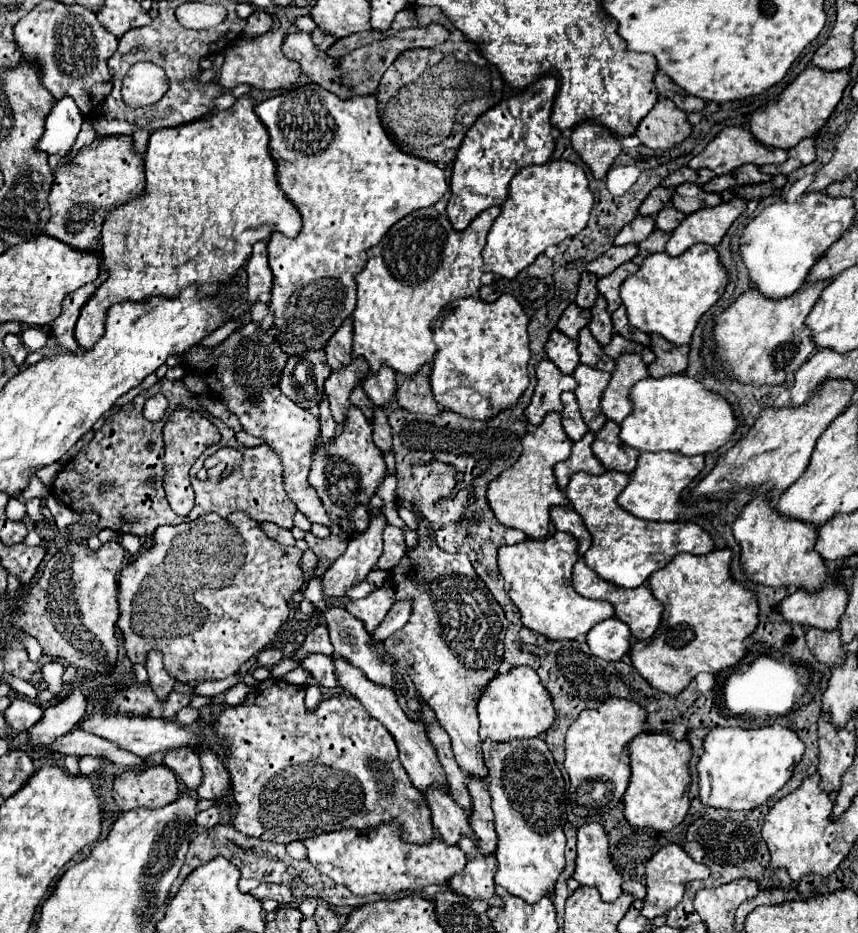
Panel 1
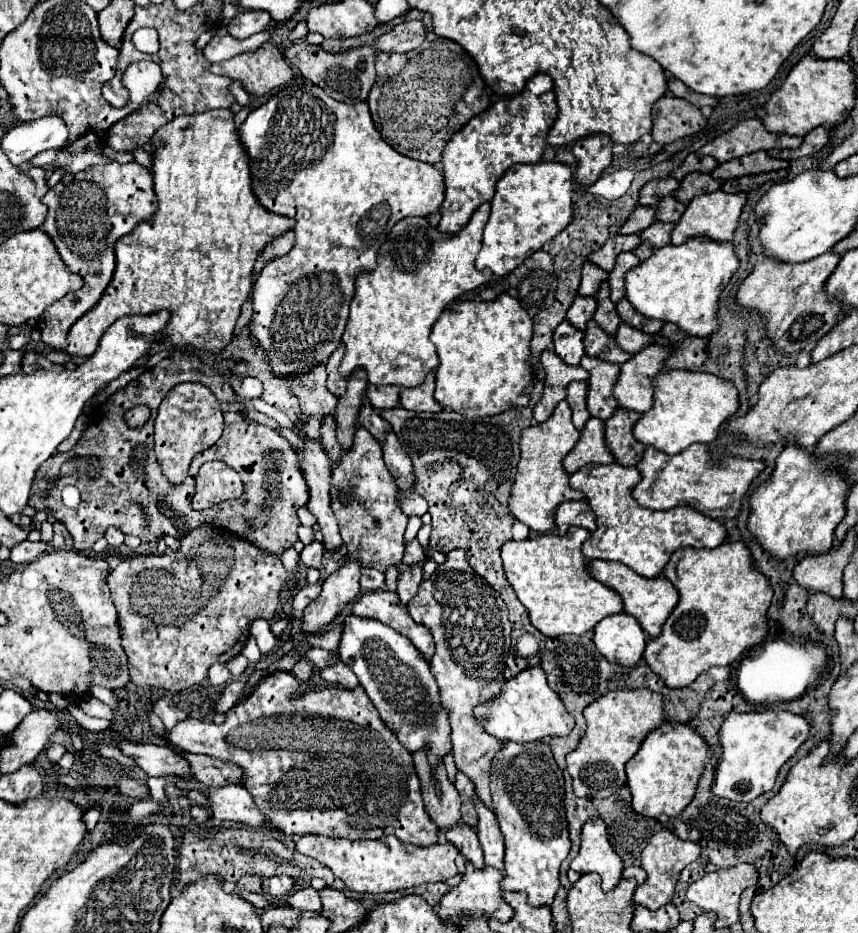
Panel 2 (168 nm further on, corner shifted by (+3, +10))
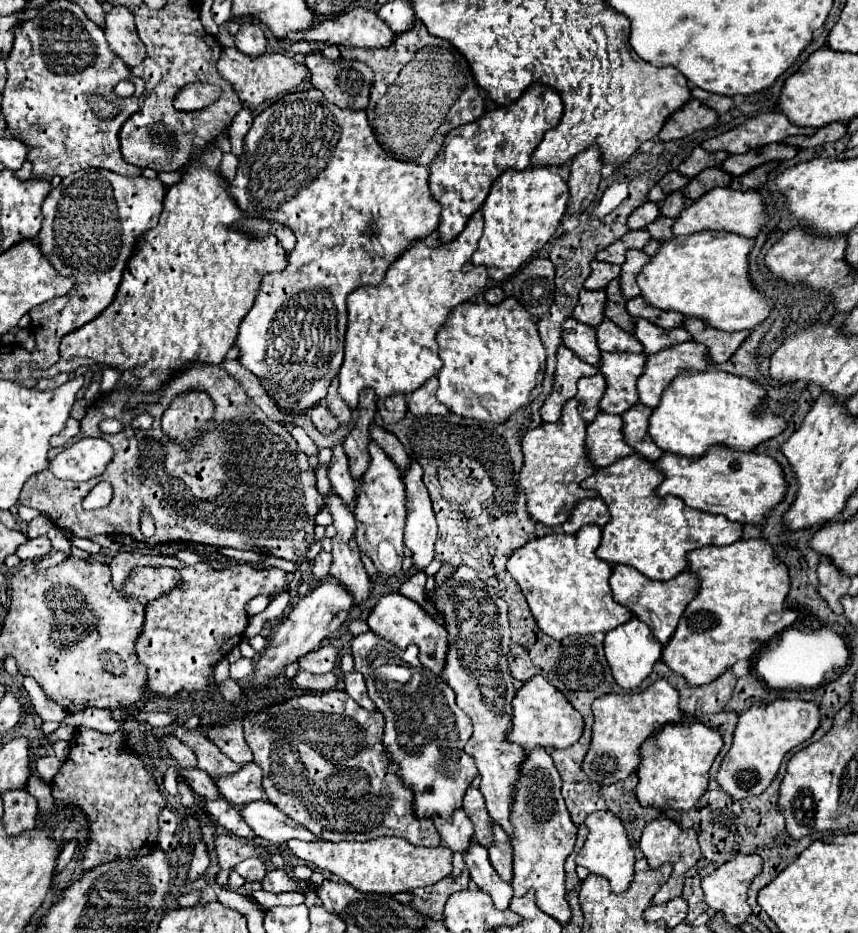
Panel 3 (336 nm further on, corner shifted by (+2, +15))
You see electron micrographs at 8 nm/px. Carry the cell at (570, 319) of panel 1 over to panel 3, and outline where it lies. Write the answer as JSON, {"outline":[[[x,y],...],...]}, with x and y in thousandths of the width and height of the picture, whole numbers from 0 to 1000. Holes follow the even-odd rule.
{"outline":[[[679,310],[675,316],[675,327],[670,329],[668,340],[677,346],[696,350],[705,342],[705,312],[684,312]]]}

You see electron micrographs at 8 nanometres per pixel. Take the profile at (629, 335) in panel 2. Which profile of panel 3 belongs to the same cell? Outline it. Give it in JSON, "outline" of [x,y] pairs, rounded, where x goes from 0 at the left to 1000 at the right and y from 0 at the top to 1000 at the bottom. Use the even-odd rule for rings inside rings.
{"outline":[[[742,342],[740,361],[749,368],[754,380],[761,380],[770,374],[777,374],[777,372],[796,368],[796,365],[805,365],[805,357],[801,353],[796,353],[796,350],[773,353],[773,350],[768,350],[754,342]]]}

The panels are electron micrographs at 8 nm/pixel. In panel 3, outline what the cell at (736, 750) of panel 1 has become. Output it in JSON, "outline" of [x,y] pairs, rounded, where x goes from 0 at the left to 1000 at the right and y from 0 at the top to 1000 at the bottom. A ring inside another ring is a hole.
{"outline":[[[903,749],[889,756],[882,753],[875,760],[866,762],[861,766],[854,798],[845,809],[840,824],[836,829],[840,846],[854,856],[868,856],[889,850],[903,835],[913,811],[924,801],[945,792],[945,788],[952,783],[955,777],[957,777],[955,758],[936,749]]]}

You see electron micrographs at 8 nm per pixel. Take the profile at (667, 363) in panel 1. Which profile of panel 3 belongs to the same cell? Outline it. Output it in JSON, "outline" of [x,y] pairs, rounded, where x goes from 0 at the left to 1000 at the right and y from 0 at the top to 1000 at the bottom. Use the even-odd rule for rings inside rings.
{"outline":[[[801,340],[796,350],[801,350],[801,355],[808,359],[808,365],[819,368],[824,372],[826,385],[831,389],[845,389],[875,357],[875,355],[843,357],[843,355],[829,350],[826,346],[822,346],[819,342],[810,342],[810,340]]]}

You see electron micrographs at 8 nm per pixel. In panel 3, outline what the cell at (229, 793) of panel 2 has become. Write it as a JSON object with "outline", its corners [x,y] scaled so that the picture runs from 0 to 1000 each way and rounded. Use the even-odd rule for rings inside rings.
{"outline":[[[297,859],[293,863],[286,863],[281,869],[286,882],[297,891],[300,897],[307,897],[316,901],[318,906],[328,908],[339,899],[351,899],[351,901],[369,901],[369,897],[337,878],[332,871],[328,871],[321,863]]]}

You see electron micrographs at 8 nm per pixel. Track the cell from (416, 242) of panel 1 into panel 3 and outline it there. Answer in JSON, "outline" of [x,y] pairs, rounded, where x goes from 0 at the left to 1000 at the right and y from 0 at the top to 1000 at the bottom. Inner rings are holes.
{"outline":[[[554,226],[547,235],[544,243],[537,252],[533,252],[526,260],[512,263],[509,267],[500,267],[493,258],[479,263],[451,290],[446,303],[442,308],[421,308],[411,312],[404,320],[407,329],[407,348],[402,359],[402,387],[395,398],[395,426],[407,434],[407,438],[416,436],[418,421],[423,417],[435,417],[442,428],[451,428],[456,423],[470,421],[477,423],[486,419],[498,406],[507,404],[514,395],[509,357],[523,342],[528,329],[547,323],[556,312],[561,312],[568,303],[568,288],[549,284],[549,273],[556,267],[556,260],[563,250],[563,228]]]}

